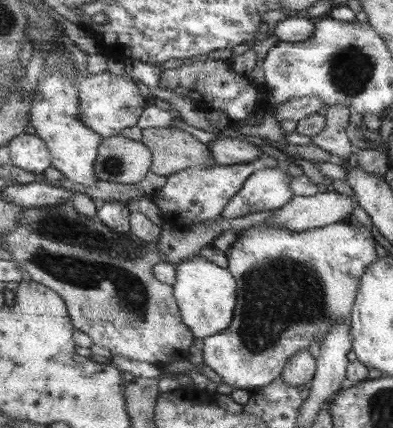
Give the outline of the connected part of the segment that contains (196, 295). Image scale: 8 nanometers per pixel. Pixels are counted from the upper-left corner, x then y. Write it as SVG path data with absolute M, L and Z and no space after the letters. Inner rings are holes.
M199 255L185 260L176 267L178 281L173 287L183 322L196 338L202 340L226 331L235 319L235 311L239 303L239 287L235 275L230 269L224 269Z

